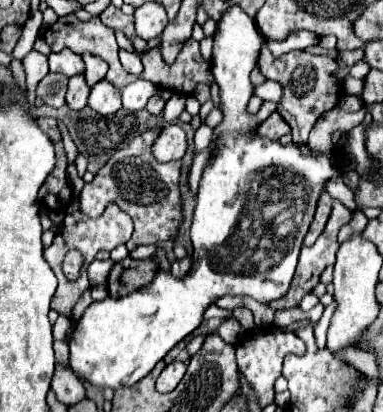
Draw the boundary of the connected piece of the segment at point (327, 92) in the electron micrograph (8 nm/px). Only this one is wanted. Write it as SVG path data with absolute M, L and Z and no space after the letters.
M263 44L259 54L259 68L267 80L281 82L283 98L279 104L285 110L289 110L291 116L297 120L301 140L307 142L307 136L315 126L315 122L321 118L321 114L325 114L327 110L333 110L341 100L341 80L337 78L337 60L331 54L315 56L305 50L293 50L293 52L287 52L285 56L273 56L267 44Z

